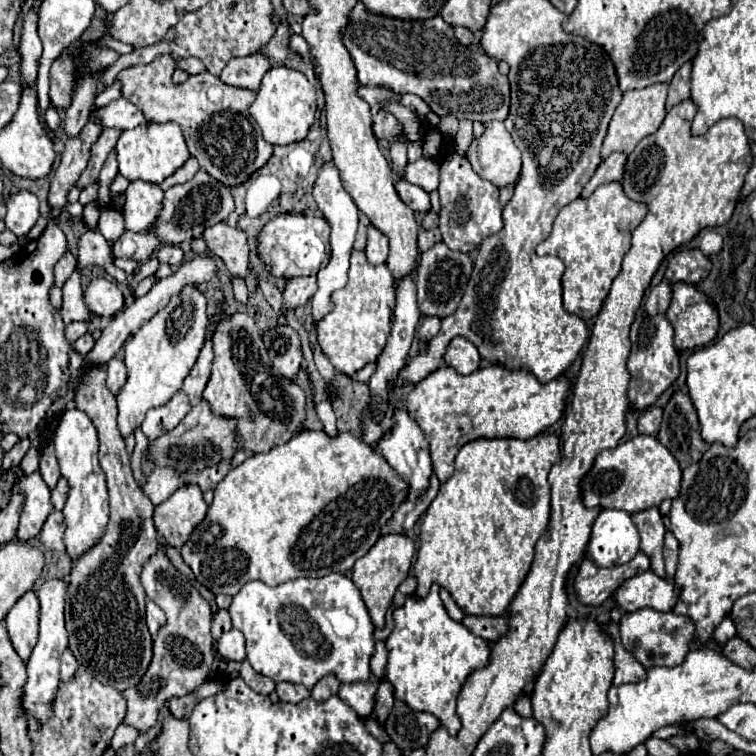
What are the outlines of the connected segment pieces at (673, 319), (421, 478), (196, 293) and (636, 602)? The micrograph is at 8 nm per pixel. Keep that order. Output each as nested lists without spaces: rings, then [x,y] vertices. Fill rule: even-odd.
[[[685,282],[673,284],[671,292],[671,304],[665,316],[675,330],[675,348],[687,350],[707,346],[719,328],[719,318],[709,298]]]
[[[397,408],[393,412],[395,426],[379,440],[379,450],[383,458],[389,462],[389,466],[407,482],[407,500],[419,498],[427,488],[429,488],[429,478],[433,474],[431,468],[431,458],[427,454],[427,440],[423,438],[423,430],[419,430],[417,422],[409,416],[407,410]]]
[[[187,286],[125,342],[127,380],[115,394],[119,410],[117,424],[123,438],[133,434],[141,426],[145,414],[151,408],[163,406],[181,390],[183,378],[191,372],[205,342],[205,306],[207,300],[201,294],[201,290],[197,286]]]
[[[647,570],[647,572],[641,572],[641,574],[625,580],[625,582],[615,590],[613,600],[615,600],[615,604],[619,606],[621,612],[635,612],[635,610],[639,610],[639,608],[643,608],[643,606],[651,606],[653,610],[663,610],[663,612],[667,612],[667,610],[673,610],[673,606],[675,606],[675,602],[677,602],[677,594],[679,594],[679,590],[677,590],[677,586],[675,586],[673,580],[659,578],[655,572]]]

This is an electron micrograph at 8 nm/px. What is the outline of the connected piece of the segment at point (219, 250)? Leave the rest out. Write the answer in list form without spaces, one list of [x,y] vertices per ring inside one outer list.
[[[219,222],[203,232],[203,240],[207,242],[207,248],[225,262],[231,276],[247,278],[249,248],[241,230],[231,230],[231,226]]]

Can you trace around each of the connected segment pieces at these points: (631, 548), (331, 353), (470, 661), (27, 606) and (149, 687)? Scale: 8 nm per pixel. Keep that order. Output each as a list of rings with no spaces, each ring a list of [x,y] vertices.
[[[601,510],[593,522],[585,556],[601,568],[619,566],[639,552],[639,532],[623,510]]]
[[[353,250],[349,280],[345,288],[335,290],[333,310],[325,314],[317,326],[317,342],[329,362],[343,374],[351,376],[369,362],[375,362],[387,344],[387,334],[391,332],[391,316],[395,308],[395,288],[393,276],[385,264],[371,266],[363,252]]]
[[[439,584],[431,586],[427,598],[407,598],[407,602],[395,610],[395,630],[387,638],[389,662],[385,678],[395,686],[395,698],[411,706],[415,712],[429,712],[447,728],[451,736],[457,736],[461,720],[457,716],[457,696],[465,678],[479,668],[487,666],[487,650],[491,658],[491,642],[473,636],[461,622],[449,618],[441,598]]]
[[[33,590],[25,592],[5,616],[9,638],[17,654],[27,662],[39,634],[39,600]]]
[[[159,546],[157,554],[151,556],[143,566],[141,584],[149,600],[153,600],[167,614],[167,626],[159,630],[153,640],[153,660],[147,674],[143,676],[143,682],[123,692],[127,700],[127,714],[123,718],[123,724],[137,728],[139,734],[145,734],[157,722],[157,714],[169,702],[169,698],[185,696],[207,680],[213,664],[213,654],[211,606],[197,592],[197,588],[193,588],[193,584],[173,568],[163,552],[163,546]]]

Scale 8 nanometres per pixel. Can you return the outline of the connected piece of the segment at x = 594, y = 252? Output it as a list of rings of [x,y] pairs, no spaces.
[[[619,182],[603,184],[591,198],[577,198],[561,208],[551,236],[537,246],[537,256],[555,254],[565,262],[561,286],[563,306],[569,314],[575,314],[585,322],[597,316],[599,306],[609,294],[611,282],[621,272],[621,260],[631,248],[631,234],[643,220],[643,214],[647,214],[647,206],[631,202],[623,194],[623,186],[619,186]]]

